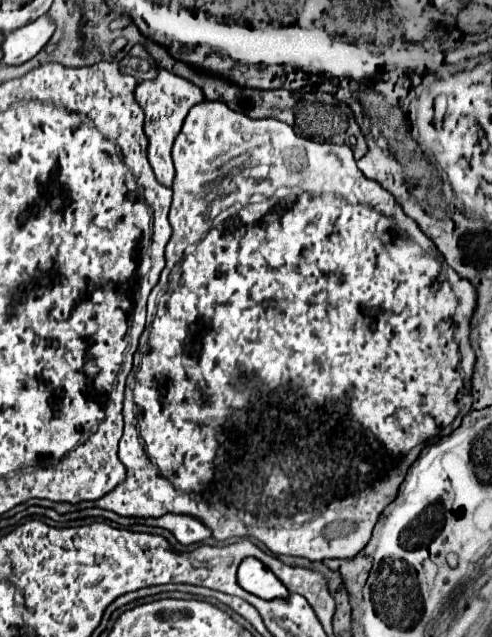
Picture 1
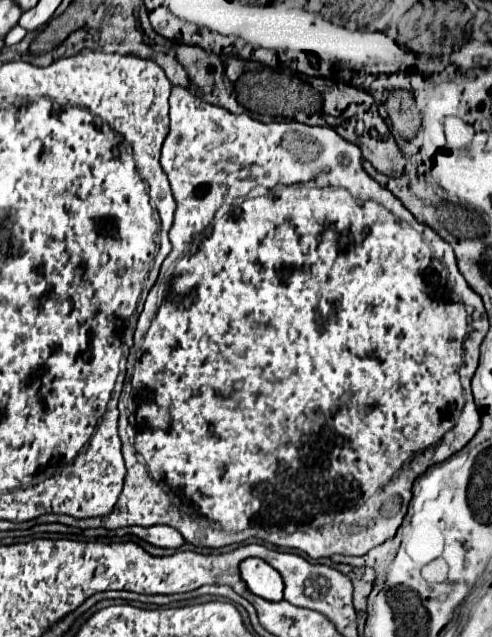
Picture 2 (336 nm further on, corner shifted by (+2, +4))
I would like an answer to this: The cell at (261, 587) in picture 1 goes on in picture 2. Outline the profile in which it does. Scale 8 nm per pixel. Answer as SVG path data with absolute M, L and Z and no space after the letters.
M246 558L240 564L240 576L252 594L270 602L282 600L282 576L268 562L260 558Z

